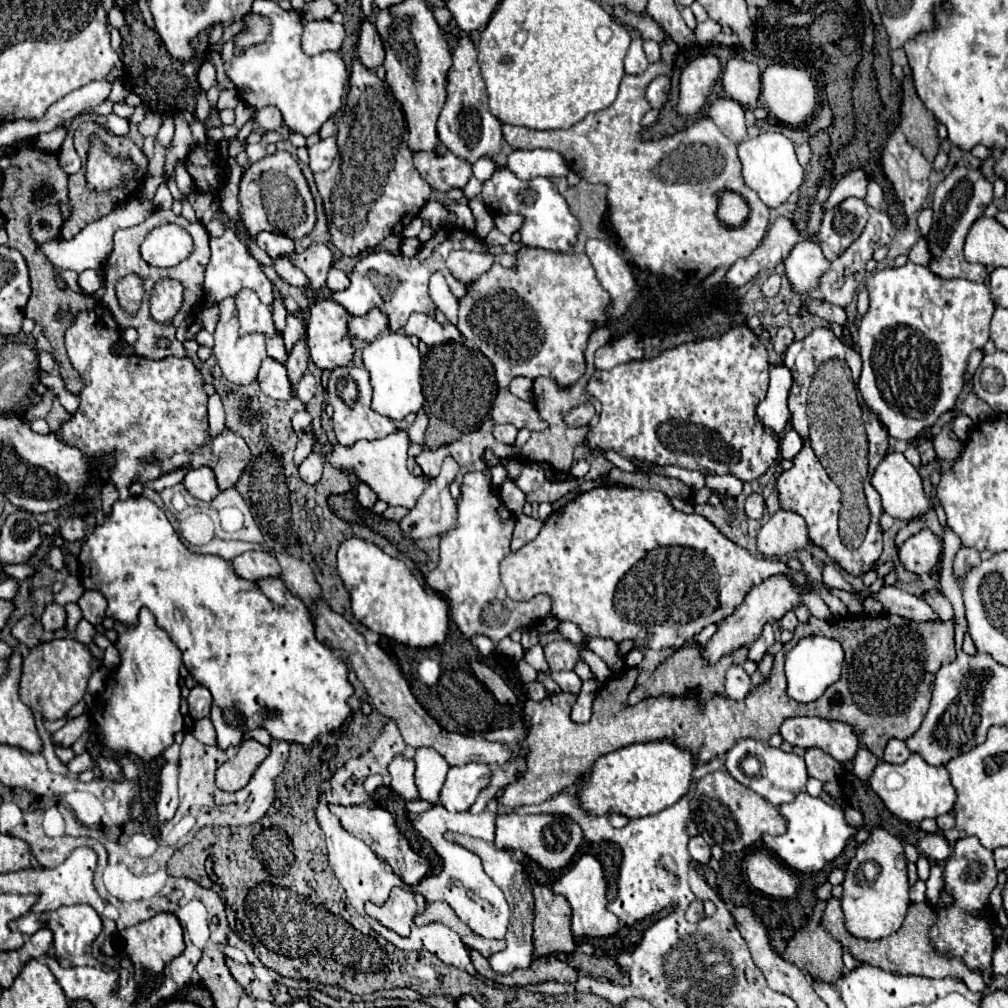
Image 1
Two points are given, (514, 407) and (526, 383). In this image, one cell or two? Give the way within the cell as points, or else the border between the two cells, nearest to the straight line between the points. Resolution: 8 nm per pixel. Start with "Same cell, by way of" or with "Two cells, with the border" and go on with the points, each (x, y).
Two cells, with the border (509, 389), (510, 392), (514, 394), (514, 396), (517, 396), (522, 400), (533, 401)

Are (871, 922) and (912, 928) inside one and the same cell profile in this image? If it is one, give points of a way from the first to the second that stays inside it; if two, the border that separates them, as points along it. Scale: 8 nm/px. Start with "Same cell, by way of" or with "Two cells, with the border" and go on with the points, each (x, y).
Two cells, with the border (841, 898), (846, 930), (852, 936), (856, 936), (856, 938), (868, 940), (881, 940), (897, 932), (903, 924), (911, 902)

